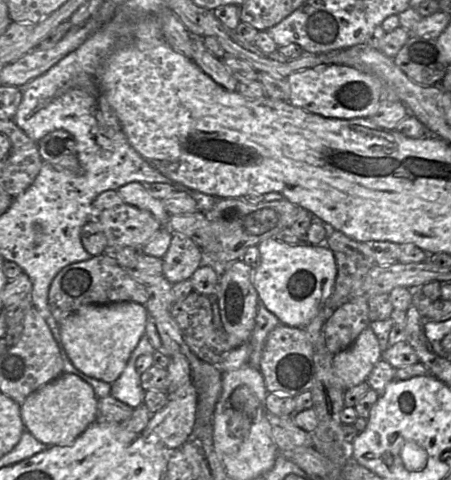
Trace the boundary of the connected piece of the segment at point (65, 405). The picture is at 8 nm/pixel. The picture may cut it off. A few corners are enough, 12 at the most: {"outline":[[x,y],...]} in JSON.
{"outline":[[63,373],[20,405],[25,430],[67,446],[96,422],[94,389]]}

